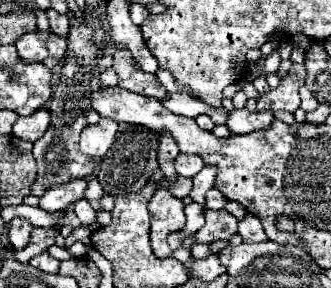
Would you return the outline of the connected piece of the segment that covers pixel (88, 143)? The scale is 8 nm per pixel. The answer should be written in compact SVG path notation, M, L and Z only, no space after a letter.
M101 118L99 124L87 126L81 132L81 152L91 158L103 158L111 148L117 134L117 122Z

